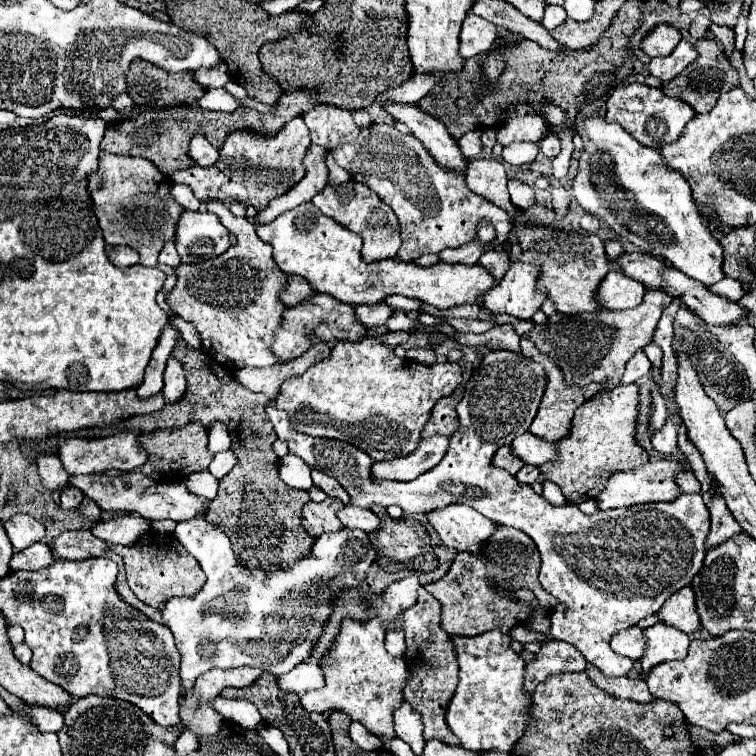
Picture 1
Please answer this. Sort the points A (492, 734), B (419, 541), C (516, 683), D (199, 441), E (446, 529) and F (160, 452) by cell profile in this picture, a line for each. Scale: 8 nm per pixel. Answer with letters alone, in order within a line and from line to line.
A C
B
D F
E

